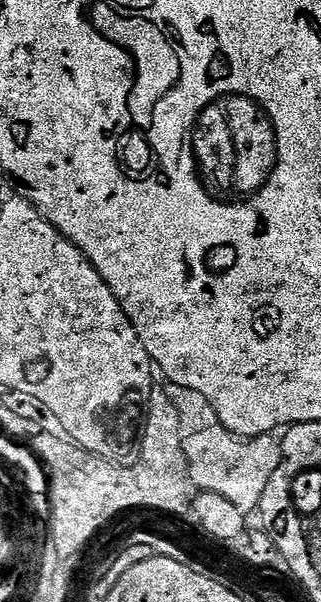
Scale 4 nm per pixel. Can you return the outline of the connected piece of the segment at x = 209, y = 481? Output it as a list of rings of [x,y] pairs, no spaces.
[[[221,426],[191,431],[182,441],[190,484],[203,492],[220,494],[242,513],[257,513],[264,490],[268,490],[268,482],[272,482],[272,474],[282,461],[282,445],[274,438],[270,434],[238,436]]]

